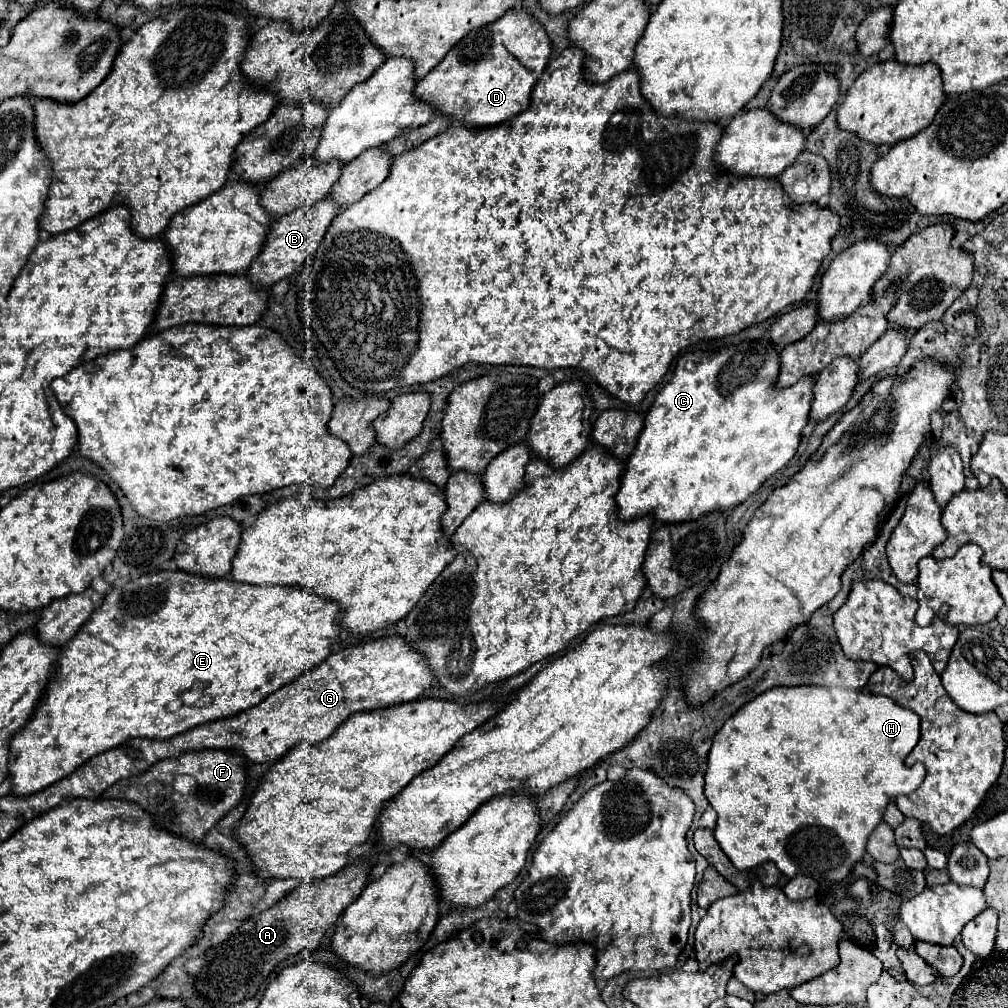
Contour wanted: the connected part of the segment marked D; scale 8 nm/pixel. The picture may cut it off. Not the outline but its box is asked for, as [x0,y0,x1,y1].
[415,8,551,126]

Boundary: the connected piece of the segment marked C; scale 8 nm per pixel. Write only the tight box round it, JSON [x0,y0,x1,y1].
[615,336,815,522]

